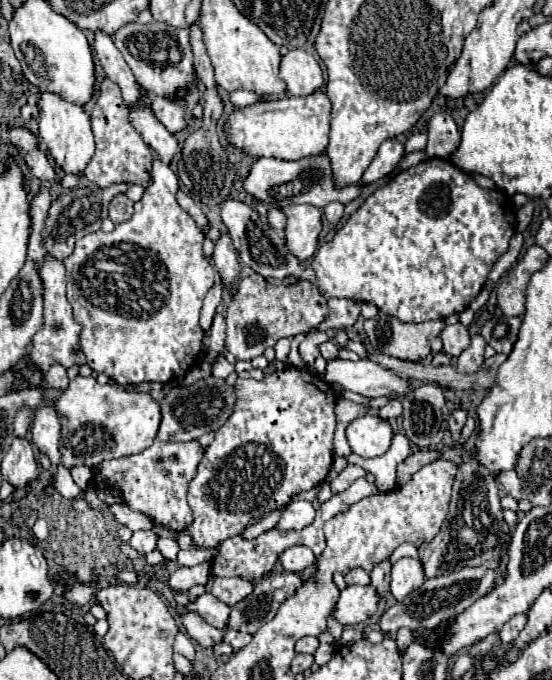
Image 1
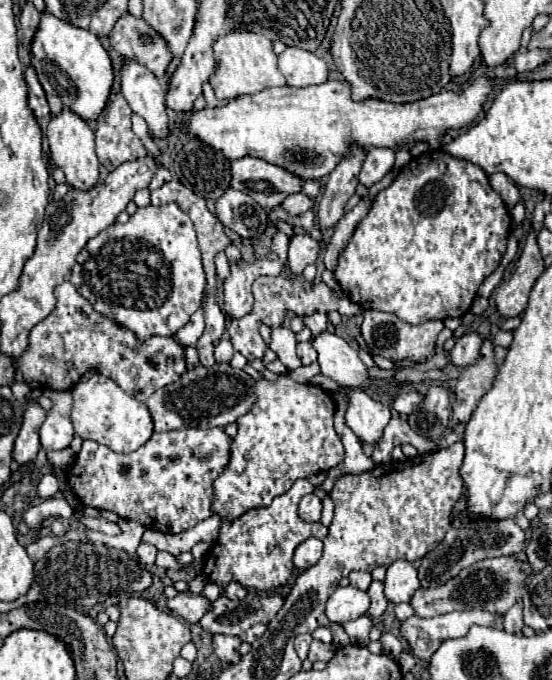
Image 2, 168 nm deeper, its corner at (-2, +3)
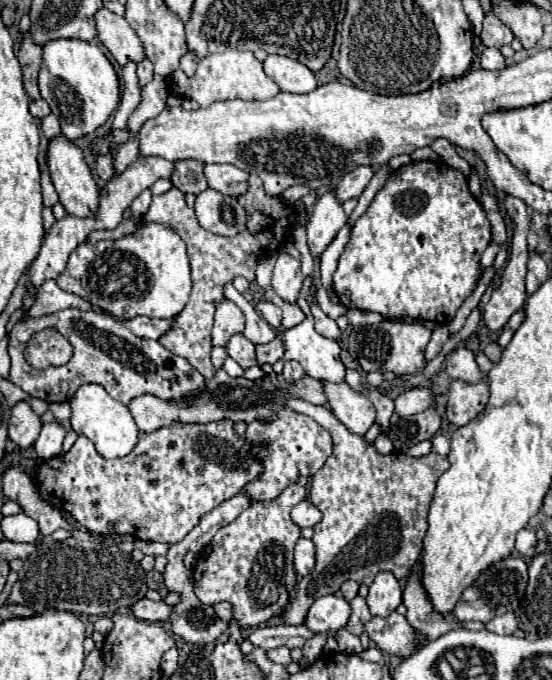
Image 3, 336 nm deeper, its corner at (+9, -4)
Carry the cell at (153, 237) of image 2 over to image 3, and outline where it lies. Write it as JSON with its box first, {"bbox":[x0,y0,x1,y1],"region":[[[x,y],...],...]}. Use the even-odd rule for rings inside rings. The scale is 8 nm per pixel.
{"bbox":[56,222,192,320],"region":[[[142,222],[134,234],[118,240],[78,244],[56,284],[122,320],[136,316],[176,318],[188,304],[192,290],[186,244],[170,226],[160,222]]]}

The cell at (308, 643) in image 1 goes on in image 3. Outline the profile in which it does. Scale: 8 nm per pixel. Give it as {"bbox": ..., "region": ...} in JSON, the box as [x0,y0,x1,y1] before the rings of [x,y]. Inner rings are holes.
{"bbox":[266,646,290,664],"region":[[[280,646],[280,648],[274,648],[274,650],[268,650],[266,656],[272,660],[272,662],[280,662],[280,664],[290,664],[290,648],[288,646]]]}

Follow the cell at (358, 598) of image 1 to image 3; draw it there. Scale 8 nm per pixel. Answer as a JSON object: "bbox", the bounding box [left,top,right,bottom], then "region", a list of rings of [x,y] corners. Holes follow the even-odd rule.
{"bbox":[306,594,350,634],"region":[[[334,594],[318,598],[312,608],[308,610],[308,620],[306,626],[312,632],[322,632],[322,634],[332,634],[338,632],[340,628],[346,626],[350,618],[350,604],[344,598],[338,598]]]}

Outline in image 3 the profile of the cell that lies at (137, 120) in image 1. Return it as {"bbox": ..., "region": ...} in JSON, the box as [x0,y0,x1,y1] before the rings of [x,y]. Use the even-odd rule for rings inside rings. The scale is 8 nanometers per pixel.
{"bbox":[136,58,152,86],"region":[[[148,58],[138,64],[136,74],[138,74],[138,84],[140,84],[140,86],[144,86],[144,84],[148,84],[148,82],[152,80],[152,64],[150,64]]]}

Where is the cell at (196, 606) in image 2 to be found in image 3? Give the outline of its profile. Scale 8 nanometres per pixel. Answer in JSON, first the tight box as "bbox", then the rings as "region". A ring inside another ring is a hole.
{"bbox":[132,598,174,622],"region":[[[142,598],[142,600],[138,600],[132,606],[134,616],[140,618],[140,620],[148,620],[148,622],[164,622],[164,620],[170,620],[172,610],[174,610],[174,606],[166,604],[164,600],[152,602],[148,598]]]}

